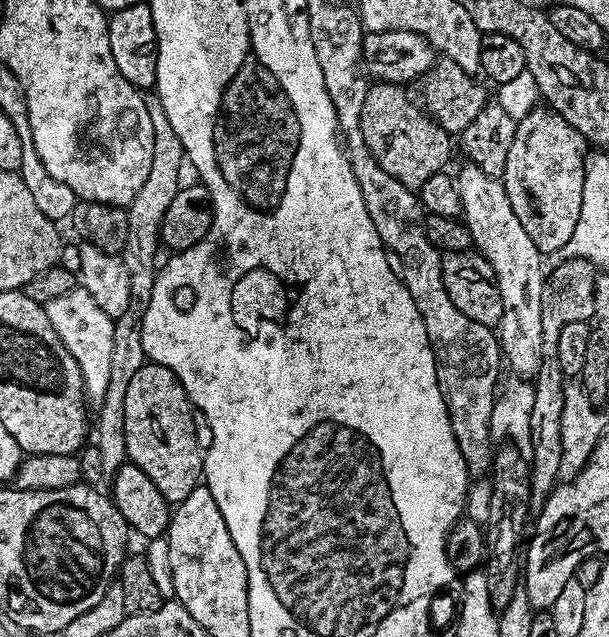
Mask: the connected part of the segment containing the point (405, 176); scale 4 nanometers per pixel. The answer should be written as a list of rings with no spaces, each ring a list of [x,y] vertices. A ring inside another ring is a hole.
[[[374,82],[367,87],[364,106],[360,109],[360,130],[364,130],[364,142],[368,150],[380,162],[380,166],[392,174],[404,187],[417,190],[432,174],[443,171],[450,160],[451,133],[440,127],[417,103],[410,101],[410,96],[401,84]]]

